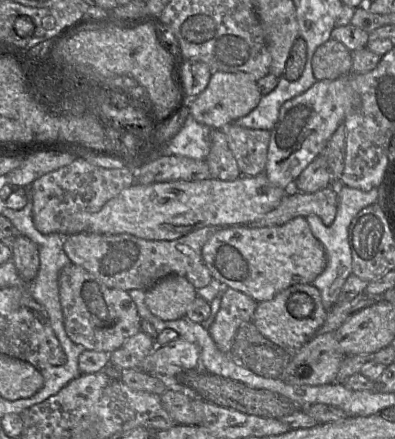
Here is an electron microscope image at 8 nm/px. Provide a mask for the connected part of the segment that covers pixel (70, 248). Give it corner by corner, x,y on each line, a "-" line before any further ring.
207,226
172,241
150,241
130,234
81,232
65,236
64,251
71,263
82,267
107,287
131,291
148,290
169,275
185,277
196,290
207,286
212,275
202,258
202,247
223,228

